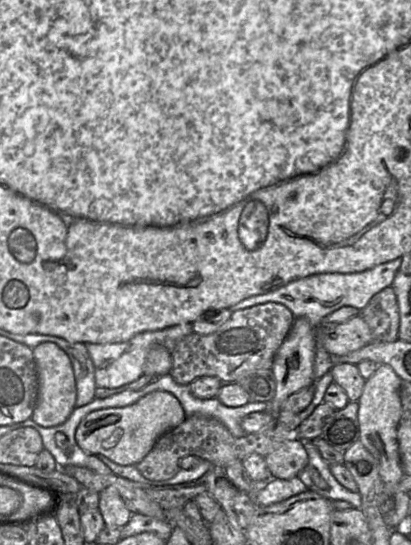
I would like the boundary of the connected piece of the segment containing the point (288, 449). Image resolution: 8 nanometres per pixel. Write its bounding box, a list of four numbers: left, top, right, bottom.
[265,436,309,480]

